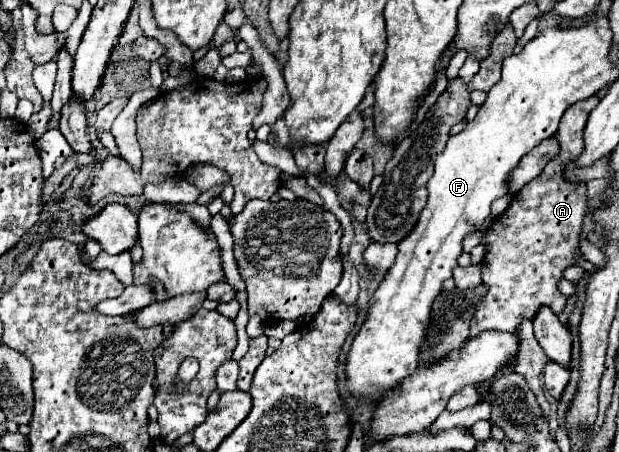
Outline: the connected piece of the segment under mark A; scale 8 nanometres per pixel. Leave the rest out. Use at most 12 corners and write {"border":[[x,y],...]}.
{"border":[[599,98],[571,104],[559,154],[483,232],[471,336],[519,334],[583,252],[583,152]]}

